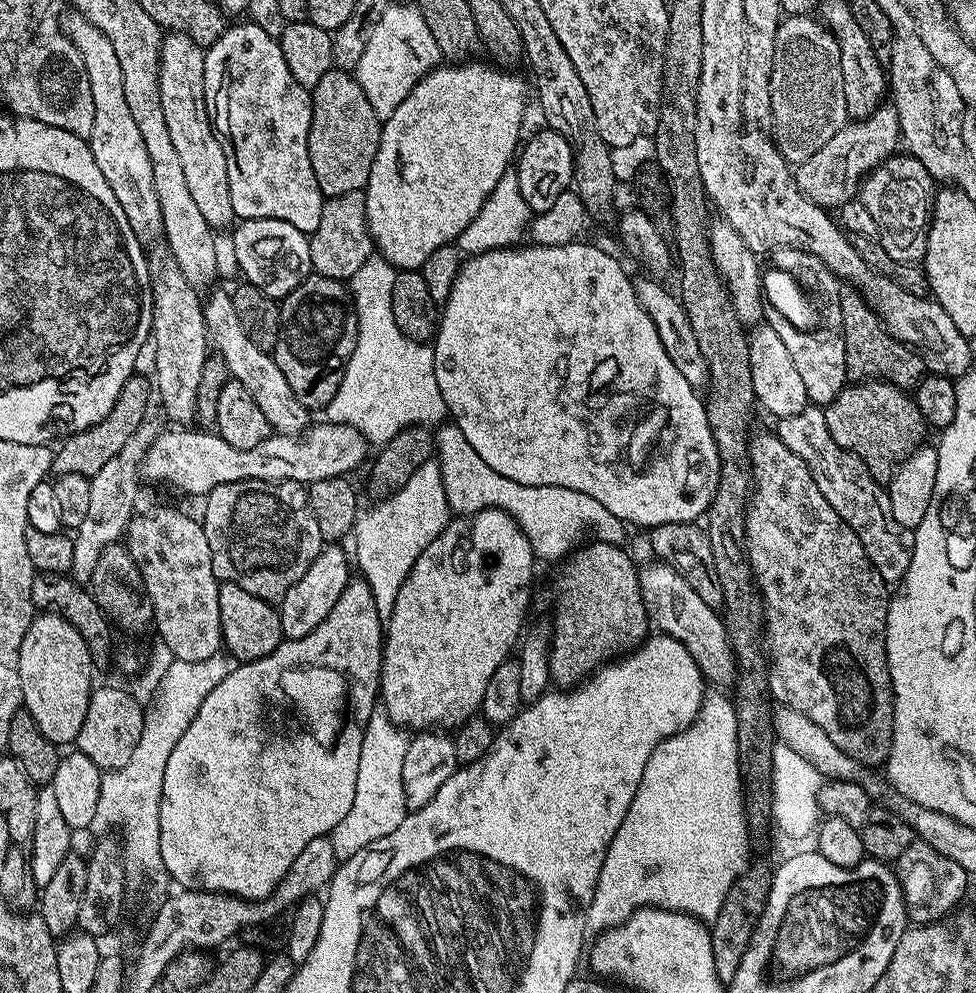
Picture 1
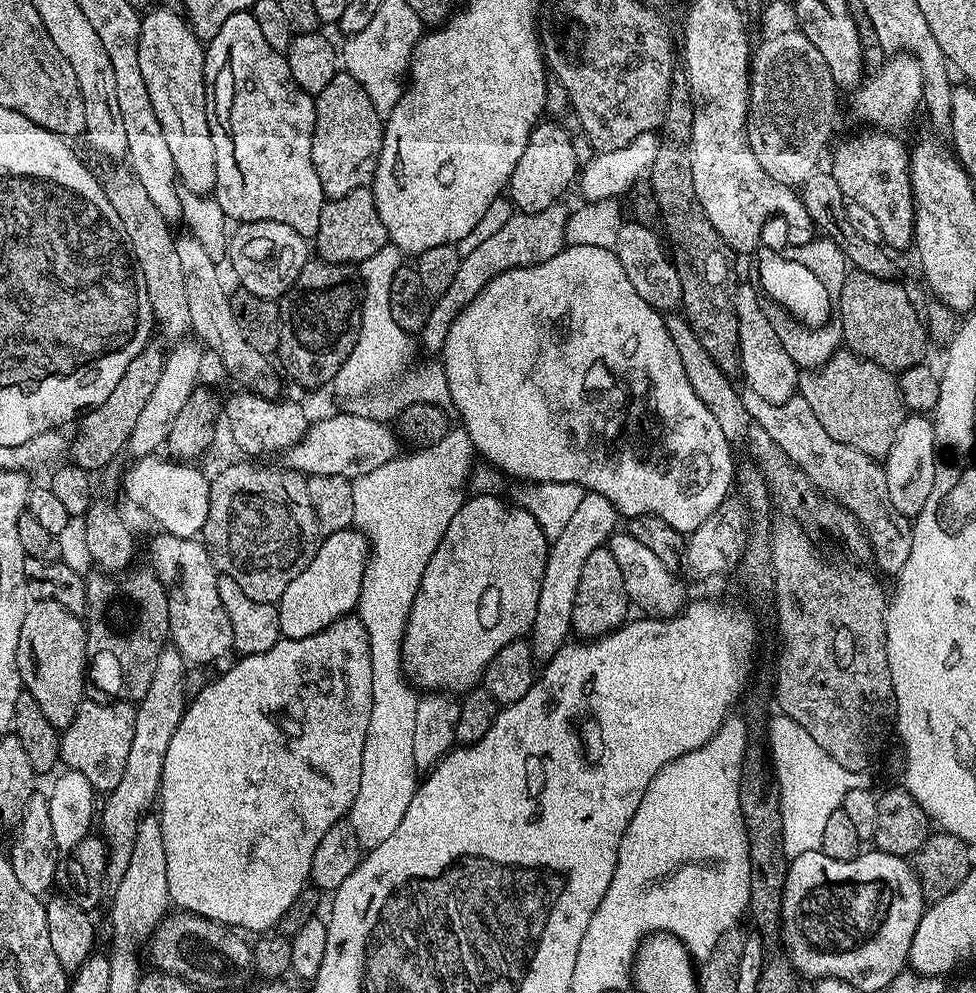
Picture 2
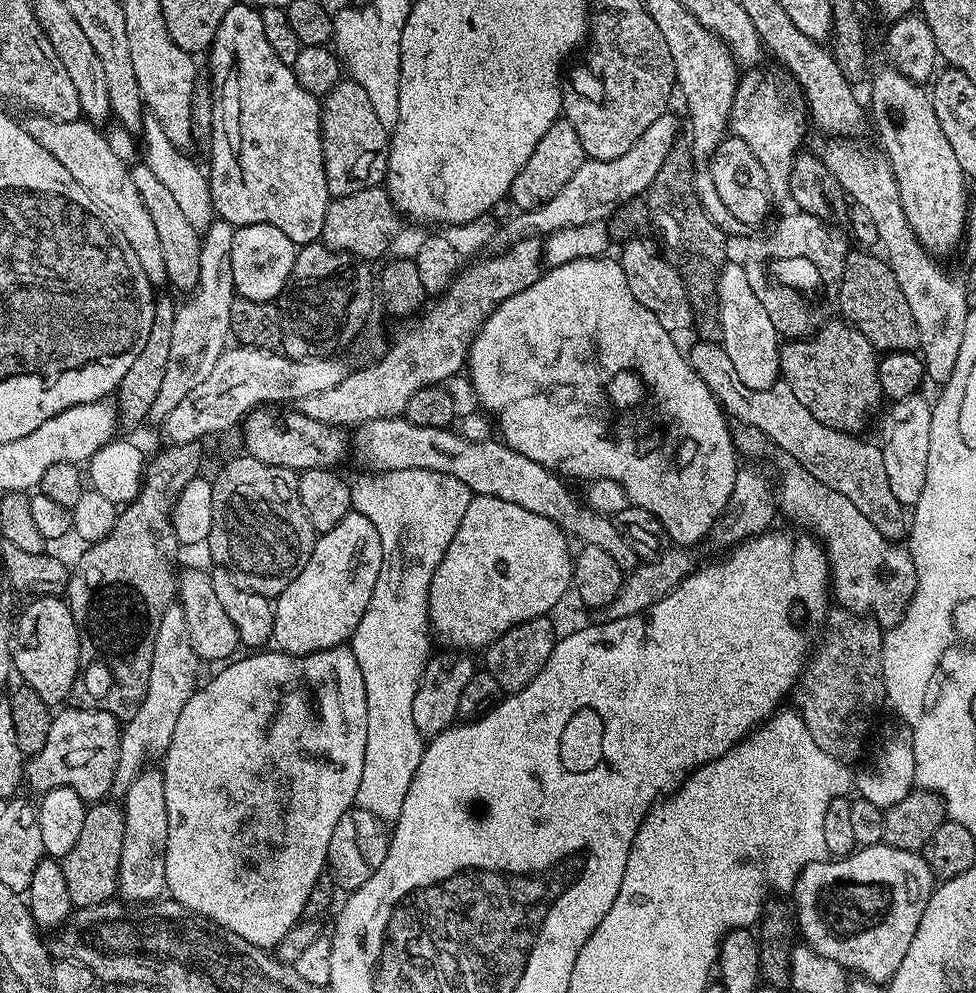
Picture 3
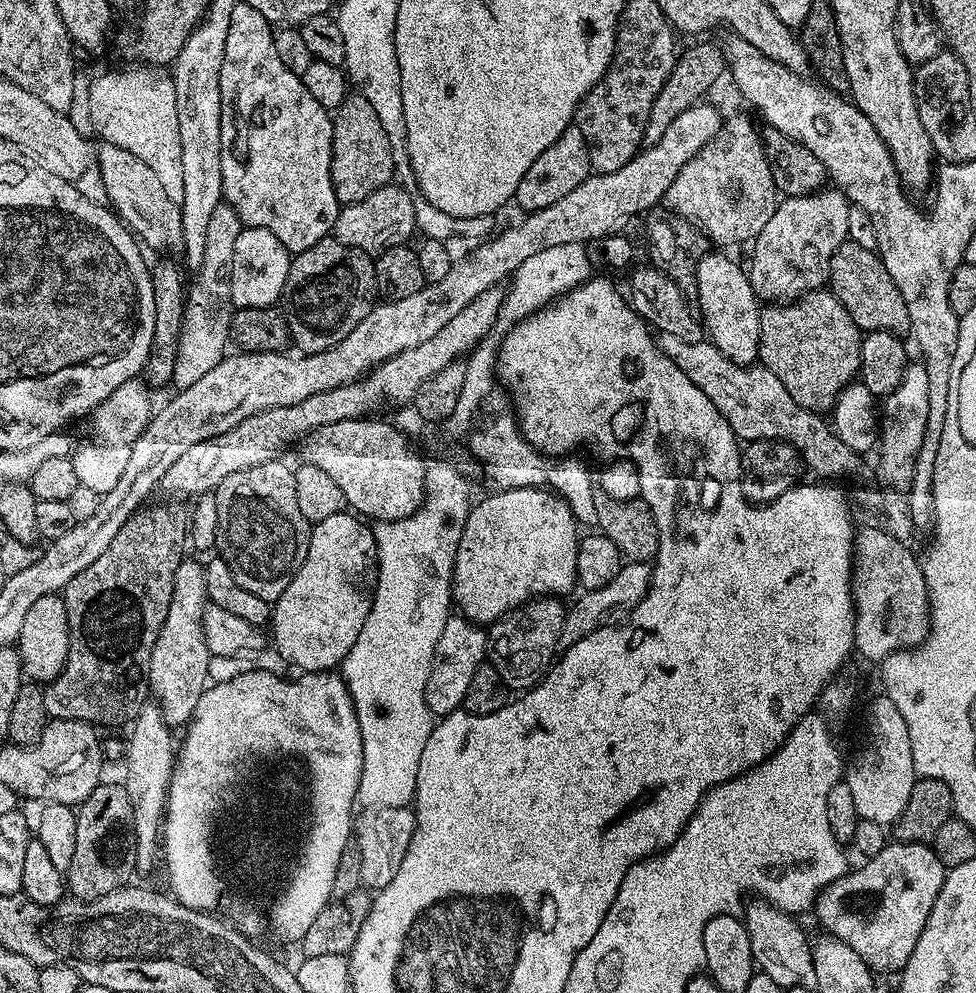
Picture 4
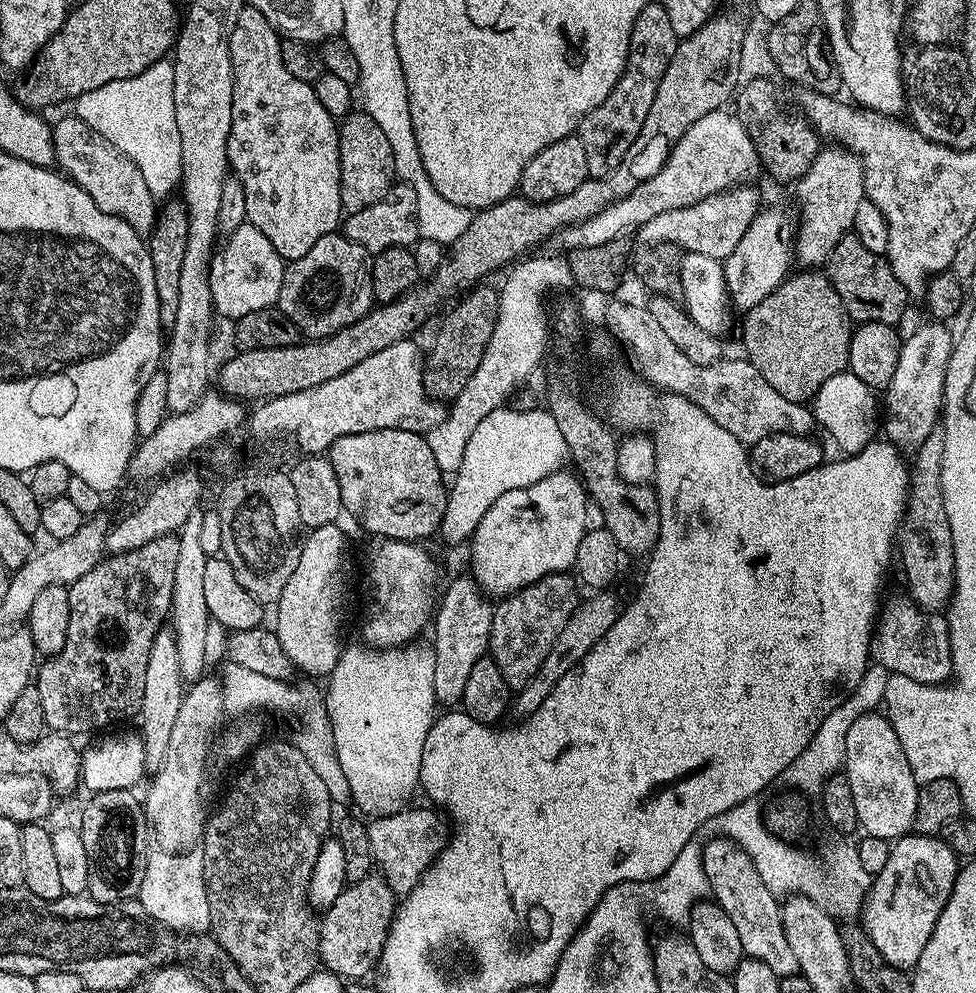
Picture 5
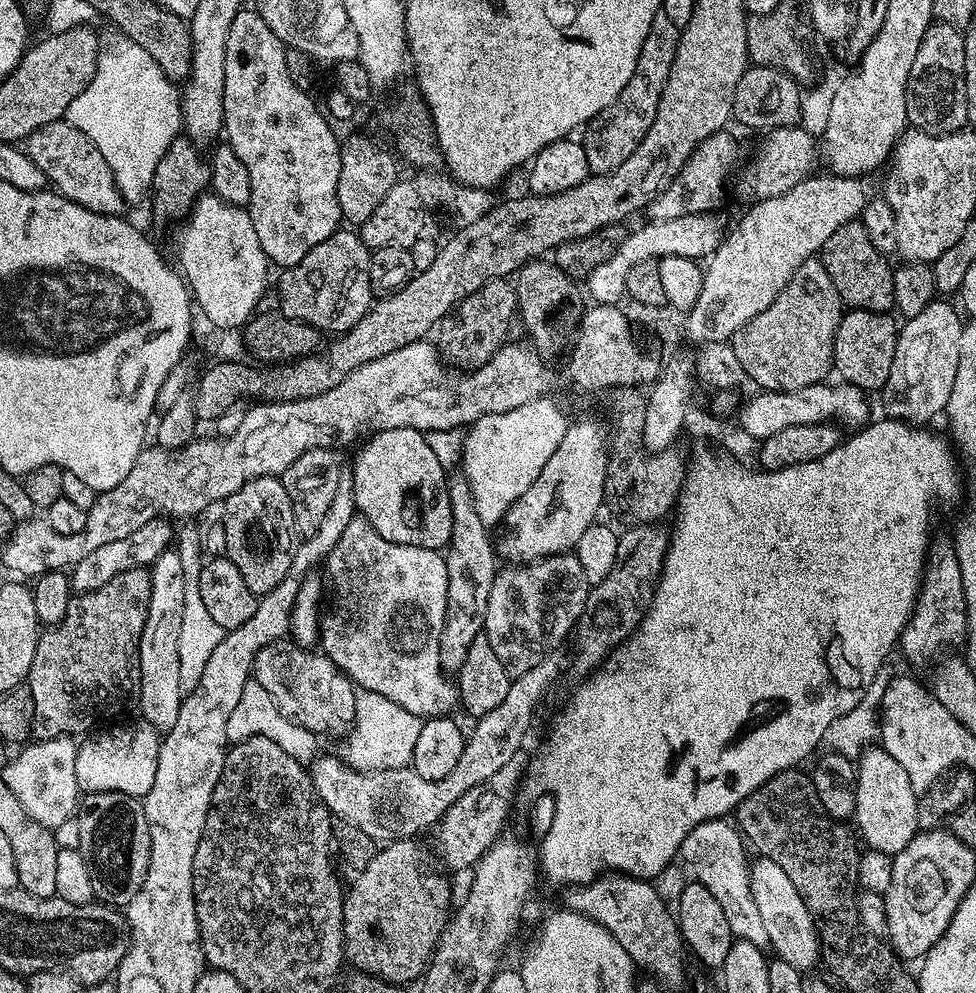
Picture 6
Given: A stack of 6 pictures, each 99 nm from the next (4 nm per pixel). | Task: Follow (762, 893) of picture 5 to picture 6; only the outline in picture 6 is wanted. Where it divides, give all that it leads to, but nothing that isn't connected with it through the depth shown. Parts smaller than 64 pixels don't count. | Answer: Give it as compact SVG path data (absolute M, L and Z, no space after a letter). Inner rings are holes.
M721 818L707 820L696 826L683 840L679 853L695 875L693 877L706 886L721 903L733 937L765 947L768 944L768 935L766 928L762 926L762 914L754 901L750 858L746 856L744 844L747 850L740 830L731 821Z

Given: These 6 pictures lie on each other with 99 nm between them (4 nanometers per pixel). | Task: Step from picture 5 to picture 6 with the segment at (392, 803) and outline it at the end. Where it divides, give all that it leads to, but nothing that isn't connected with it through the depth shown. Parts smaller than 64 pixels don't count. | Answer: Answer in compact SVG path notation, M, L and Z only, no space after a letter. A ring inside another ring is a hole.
M357 691L356 717L343 741L345 744L342 759L349 767L360 772L409 767L414 754L414 742L418 742L421 723L421 717L410 714L402 706L390 702L390 698L382 698L382 694L373 692Z

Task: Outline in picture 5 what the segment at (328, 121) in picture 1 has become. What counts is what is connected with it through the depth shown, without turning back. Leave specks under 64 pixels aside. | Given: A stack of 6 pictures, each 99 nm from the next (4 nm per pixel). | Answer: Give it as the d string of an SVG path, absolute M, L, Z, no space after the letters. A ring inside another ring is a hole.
M353 110L339 121L340 134L340 207L345 213L366 210L366 206L374 206L374 202L381 200L394 183L394 154L390 154L390 141L378 122L370 118L363 110Z

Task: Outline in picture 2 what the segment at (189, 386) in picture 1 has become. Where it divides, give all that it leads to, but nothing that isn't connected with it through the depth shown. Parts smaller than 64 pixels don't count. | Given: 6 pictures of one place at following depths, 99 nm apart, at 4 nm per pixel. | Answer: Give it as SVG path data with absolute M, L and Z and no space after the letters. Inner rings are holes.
M127 167L113 168L116 169L108 177L103 177L104 193L114 210L118 210L122 226L126 226L126 238L132 245L132 257L136 260L136 267L144 276L146 294L150 294L150 306L159 331L161 328L169 341L179 341L189 335L192 323L189 299L186 298L186 278L182 274L176 249L176 236L168 229L171 228L169 220L162 218L158 206L150 202L142 182L138 182L138 178L133 176Z

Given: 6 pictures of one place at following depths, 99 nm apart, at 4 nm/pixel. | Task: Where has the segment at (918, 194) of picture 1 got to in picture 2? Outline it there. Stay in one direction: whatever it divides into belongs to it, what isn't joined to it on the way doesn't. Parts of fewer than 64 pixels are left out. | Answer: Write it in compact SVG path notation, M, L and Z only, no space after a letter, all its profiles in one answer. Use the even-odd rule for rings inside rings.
M864 130L861 136L852 136L844 140L836 149L833 147L832 165L830 171L832 177L838 182L838 190L842 190L845 201L863 206L874 214L878 221L878 230L882 230L882 241L889 249L904 248L913 243L914 222L916 221L916 207L912 201L912 187L910 186L910 174L908 173L909 149L891 131L888 130Z

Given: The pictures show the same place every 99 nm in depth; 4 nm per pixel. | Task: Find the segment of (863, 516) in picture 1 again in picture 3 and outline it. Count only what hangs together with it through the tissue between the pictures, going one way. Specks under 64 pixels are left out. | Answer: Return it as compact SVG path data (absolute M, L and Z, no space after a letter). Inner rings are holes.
M696 342L692 349L687 349L686 355L690 366L702 378L702 382L715 394L717 400L729 417L762 430L779 451L789 452L796 461L814 478L826 482L838 494L846 494L878 531L886 534L886 538L900 542L906 536L906 508L894 498L890 491L890 478L886 478L886 462L884 450L879 443L871 444L868 440L860 440L859 435L851 432L839 432L814 418L802 402L790 390L790 386L777 382L766 390L747 389L742 384L734 365L727 357L726 350L716 342Z

